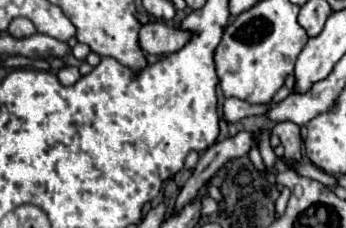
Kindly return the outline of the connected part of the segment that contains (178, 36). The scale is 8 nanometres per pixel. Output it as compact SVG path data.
M150 22L140 28L138 38L140 38L140 48L146 54L170 54L180 50L188 42L190 34L176 28L168 28L162 22Z

